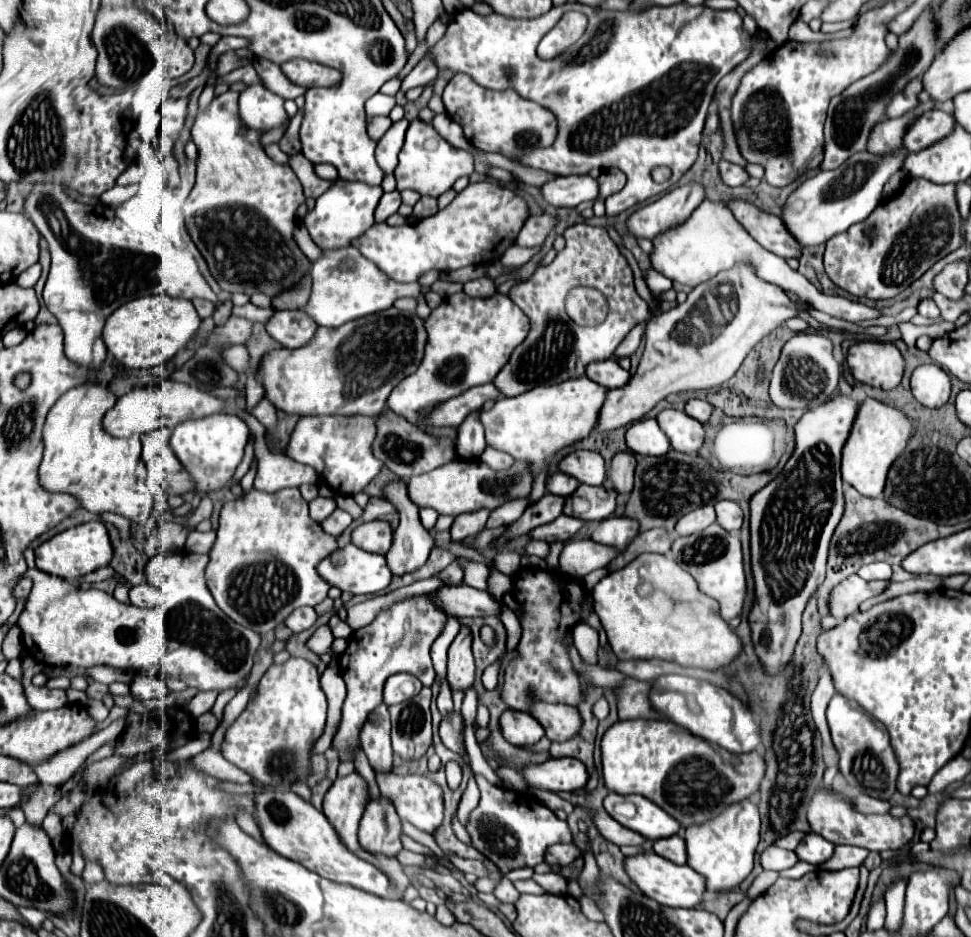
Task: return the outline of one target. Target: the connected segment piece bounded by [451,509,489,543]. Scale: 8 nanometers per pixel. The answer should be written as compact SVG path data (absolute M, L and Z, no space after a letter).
M479 511L479 513L467 513L467 515L459 515L455 517L455 523L451 527L451 541L463 541L467 535L475 535L479 531L483 531L485 523L487 523L489 511Z

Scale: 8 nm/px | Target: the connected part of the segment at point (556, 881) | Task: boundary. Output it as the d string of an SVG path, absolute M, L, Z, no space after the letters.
M543 873L543 875L533 875L533 881L539 883L547 893L553 895L565 895L567 893L567 879L557 875L557 873Z

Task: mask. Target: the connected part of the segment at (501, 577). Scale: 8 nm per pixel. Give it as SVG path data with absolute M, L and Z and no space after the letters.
M491 563L489 566L491 575L489 576L489 593L495 597L495 599L502 599L505 593L511 592L513 590L513 579L511 576L501 573L494 565Z

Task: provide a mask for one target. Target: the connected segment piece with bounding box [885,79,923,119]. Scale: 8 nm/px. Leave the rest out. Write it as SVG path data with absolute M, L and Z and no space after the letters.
M911 79L907 85L905 85L905 91L899 91L897 97L891 97L891 103L889 107L885 109L885 115L887 117L901 117L903 113L911 111L919 101L917 101L917 95L919 91L923 89L921 81L919 79Z

